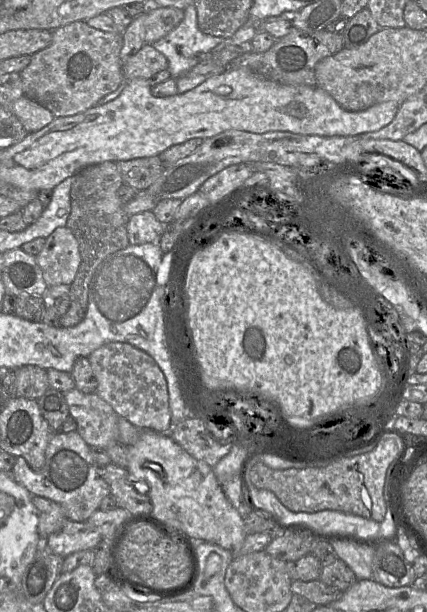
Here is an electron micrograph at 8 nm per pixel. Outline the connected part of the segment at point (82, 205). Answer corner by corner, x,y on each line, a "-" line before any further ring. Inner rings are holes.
115,162
88,166
74,176
70,190
71,210
66,227
71,230
78,242
80,265
70,285
68,294
71,301
70,307
60,317
62,327
73,327
85,318
88,306
88,285
96,268
107,256
130,245
127,234
129,216
124,210
124,203
117,196
117,191
122,184

